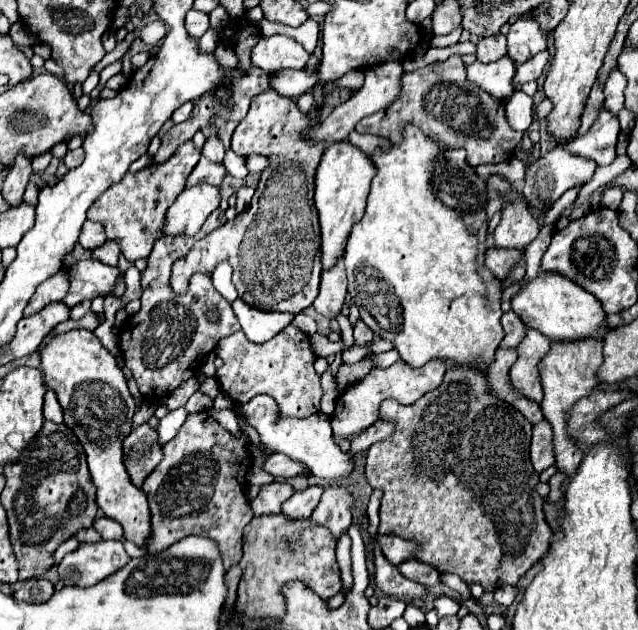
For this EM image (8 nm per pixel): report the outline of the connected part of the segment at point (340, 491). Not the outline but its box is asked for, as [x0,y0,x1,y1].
[312,484,354,538]

